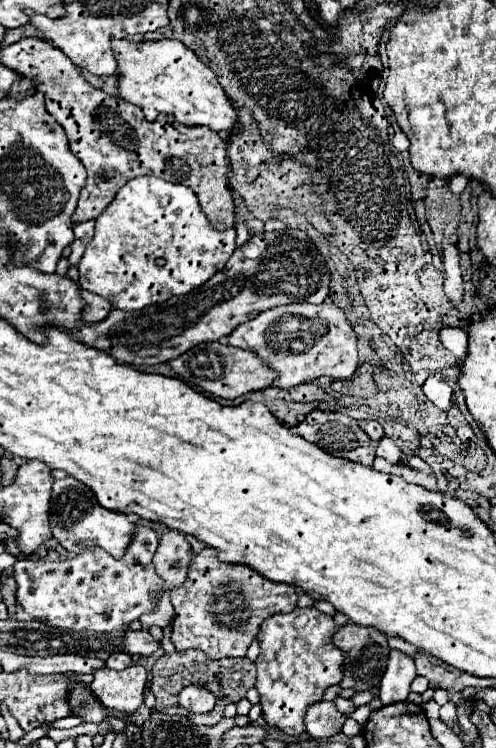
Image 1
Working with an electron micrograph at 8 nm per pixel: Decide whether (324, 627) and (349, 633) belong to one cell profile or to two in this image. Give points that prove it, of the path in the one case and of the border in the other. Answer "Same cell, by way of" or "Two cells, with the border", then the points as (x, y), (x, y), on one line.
Two cells, with the border (337, 627), (336, 633), (334, 634), (332, 640), (333, 643), (338, 648), (340, 648), (340, 650), (342, 650), (344, 655), (343, 678), (339, 684)

